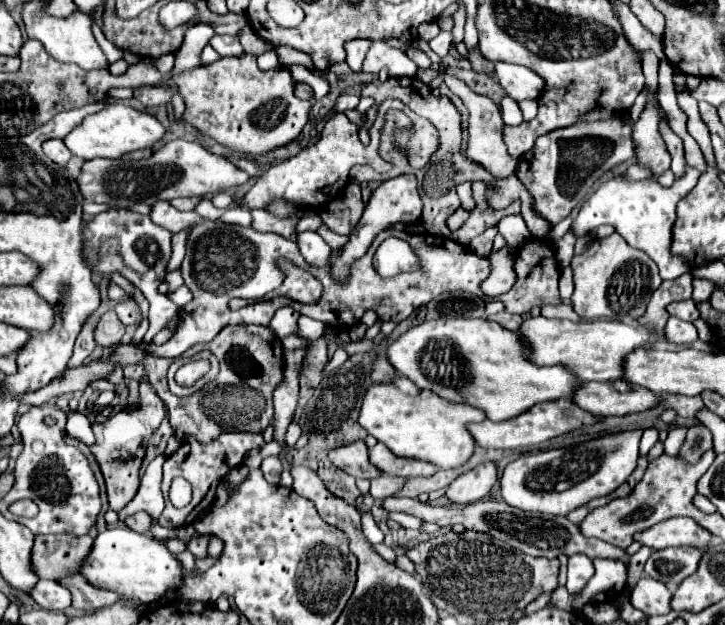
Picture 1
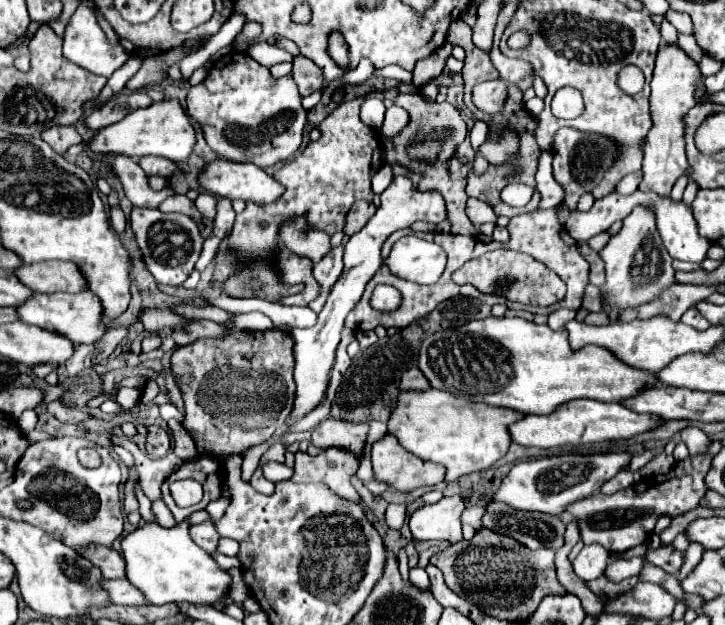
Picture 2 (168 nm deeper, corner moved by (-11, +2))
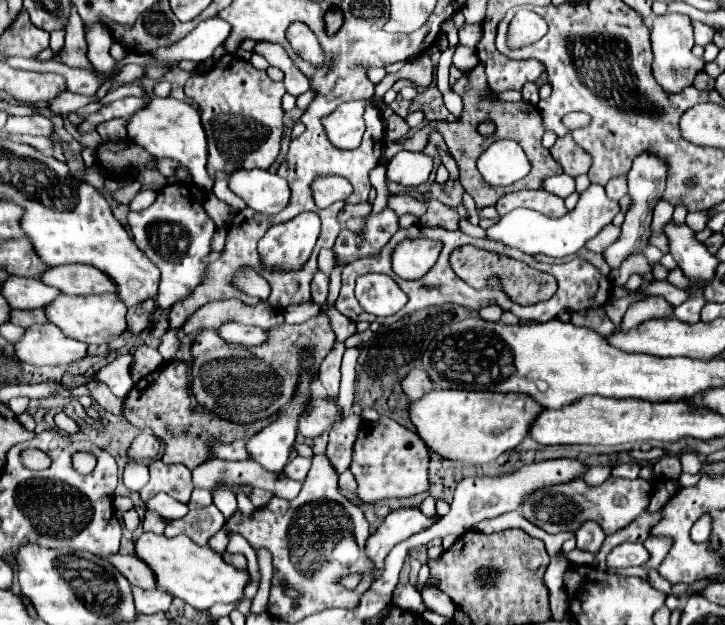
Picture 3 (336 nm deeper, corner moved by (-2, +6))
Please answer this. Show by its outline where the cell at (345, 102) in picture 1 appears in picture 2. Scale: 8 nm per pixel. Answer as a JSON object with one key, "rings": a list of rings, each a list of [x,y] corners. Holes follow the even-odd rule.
{"rings":[[[368,96],[362,104],[362,110],[360,110],[360,118],[364,124],[368,124],[370,128],[374,130],[380,130],[382,126],[382,120],[384,120],[384,112],[386,112],[386,106],[380,98],[376,96]]]}

